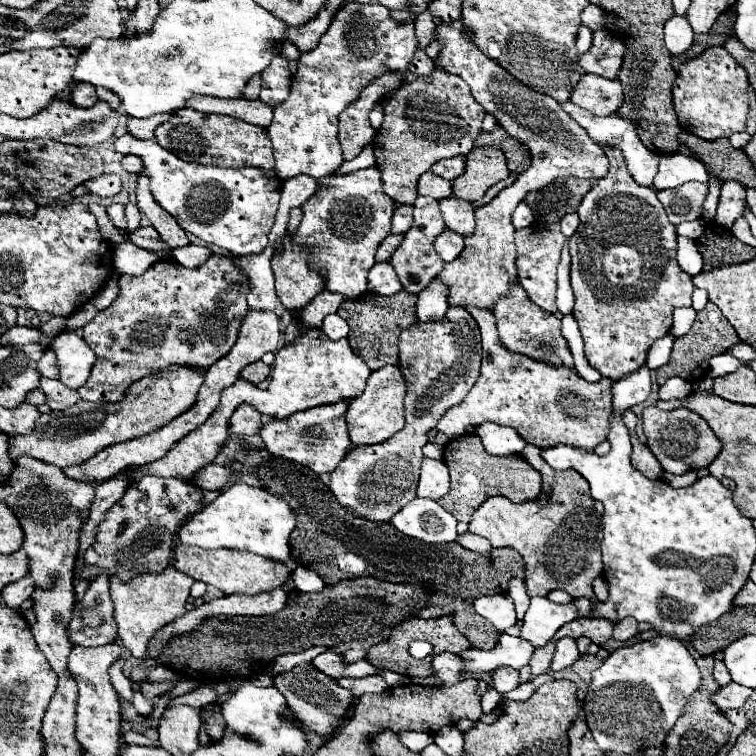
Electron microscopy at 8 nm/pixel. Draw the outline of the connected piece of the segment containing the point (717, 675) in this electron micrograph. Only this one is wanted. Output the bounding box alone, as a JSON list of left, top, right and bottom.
[714,659,730,685]

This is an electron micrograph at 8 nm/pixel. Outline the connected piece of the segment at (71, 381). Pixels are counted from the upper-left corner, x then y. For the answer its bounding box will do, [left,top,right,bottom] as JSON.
[48,331,96,389]

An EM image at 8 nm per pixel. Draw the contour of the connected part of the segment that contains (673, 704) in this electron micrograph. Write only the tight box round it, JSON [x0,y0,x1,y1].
[584,635,698,755]

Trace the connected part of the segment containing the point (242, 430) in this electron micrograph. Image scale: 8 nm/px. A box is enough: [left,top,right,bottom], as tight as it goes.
[230,405,260,435]

